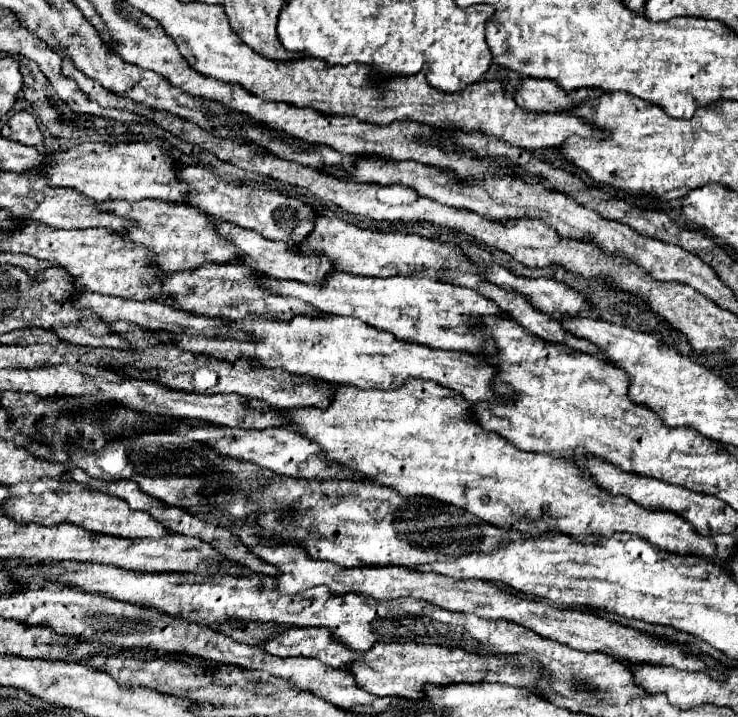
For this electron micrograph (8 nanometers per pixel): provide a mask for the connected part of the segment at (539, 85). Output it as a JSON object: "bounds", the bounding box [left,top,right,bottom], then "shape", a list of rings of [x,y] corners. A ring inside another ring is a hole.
{"bounds":[515,78,599,112],"shape":[[[523,78],[515,88],[515,102],[533,112],[555,112],[565,110],[577,102],[597,98],[599,90],[571,90],[565,92],[557,82],[543,78]]]}

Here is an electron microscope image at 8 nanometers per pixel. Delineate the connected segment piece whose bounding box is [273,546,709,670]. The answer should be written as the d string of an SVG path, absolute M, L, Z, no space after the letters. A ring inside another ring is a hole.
M299 546L291 548L291 558L285 564L279 566L293 566L293 570L281 570L275 580L275 590L279 594L297 594L301 590L313 588L313 586L327 586L335 594L363 594L373 596L377 600L391 600L401 596L413 596L421 598L425 602L433 602L445 610L451 612L469 612L479 618L491 618L491 620L509 620L519 626L525 626L549 640L557 640L561 644L567 644L575 650L583 652L607 652L619 660L629 660L633 664L637 662L653 662L663 666L673 666L679 670L709 670L701 660L695 656L683 652L679 646L657 640L649 634L637 632L633 628L625 628L621 624L609 622L605 618L599 618L591 612L581 610L569 610L569 608L557 608L555 604L549 604L545 600L527 600L513 596L509 592L499 590L495 584L489 582L477 582L477 580L455 580L443 574L429 574L429 572L417 572L417 570L405 570L399 566L363 566L363 568L343 568L333 562L323 560L311 560L305 550Z

